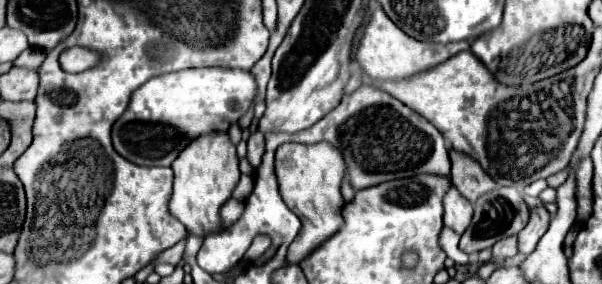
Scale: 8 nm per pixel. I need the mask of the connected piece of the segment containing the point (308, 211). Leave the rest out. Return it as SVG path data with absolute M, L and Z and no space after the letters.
M326 141L316 145L300 145L300 143L286 143L280 145L276 151L276 177L282 191L284 203L294 211L300 221L302 229L288 247L288 263L300 265L312 253L318 249L324 241L328 241L332 235L336 235L342 225L342 205L344 199L340 195L340 183L344 179L344 159L340 157L338 149L332 149Z

